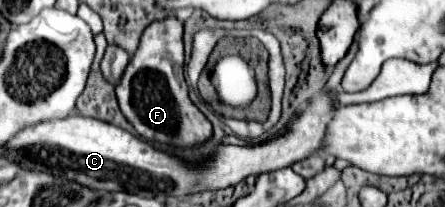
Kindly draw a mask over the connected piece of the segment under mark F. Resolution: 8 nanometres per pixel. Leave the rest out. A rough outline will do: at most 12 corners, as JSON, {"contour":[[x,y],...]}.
{"contour":[[155,21],[117,85],[135,131],[197,147],[213,125],[189,99],[183,23]]}

